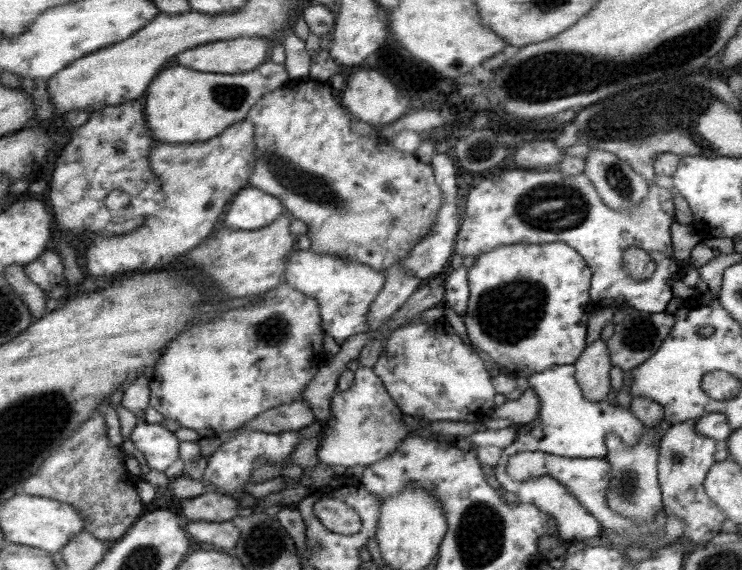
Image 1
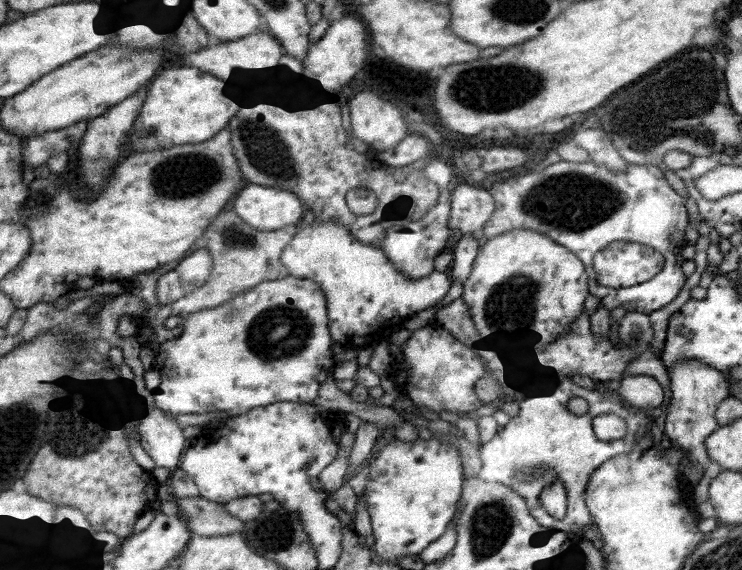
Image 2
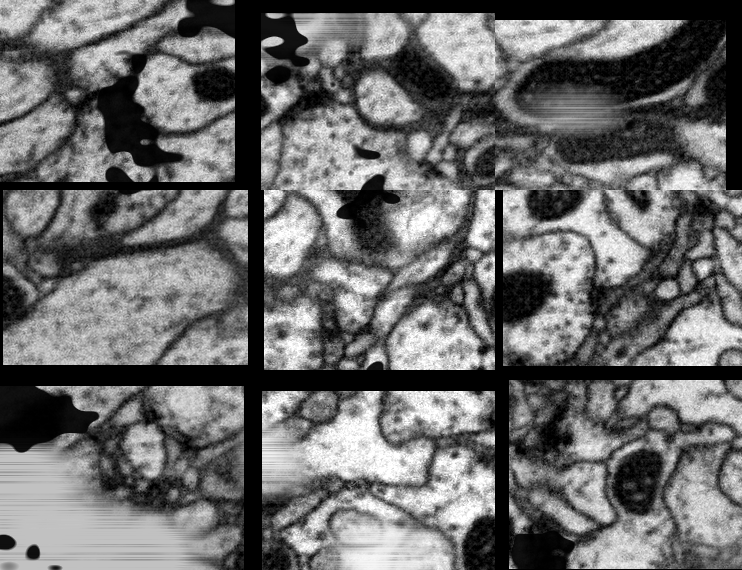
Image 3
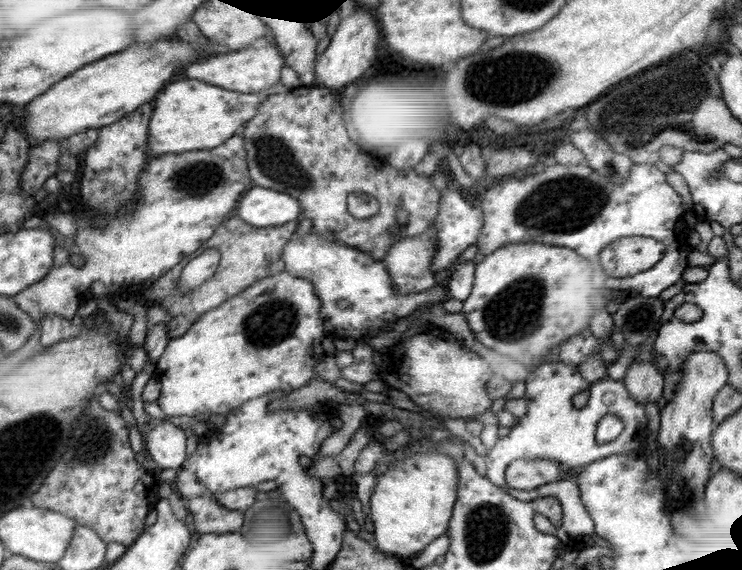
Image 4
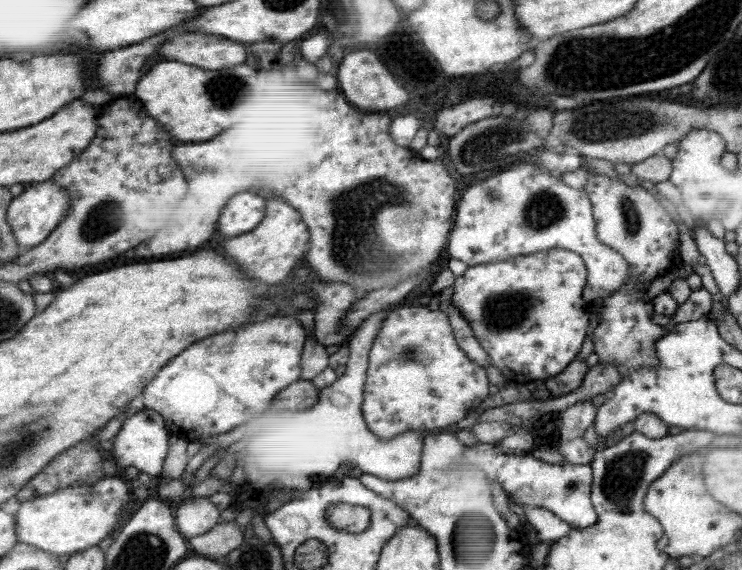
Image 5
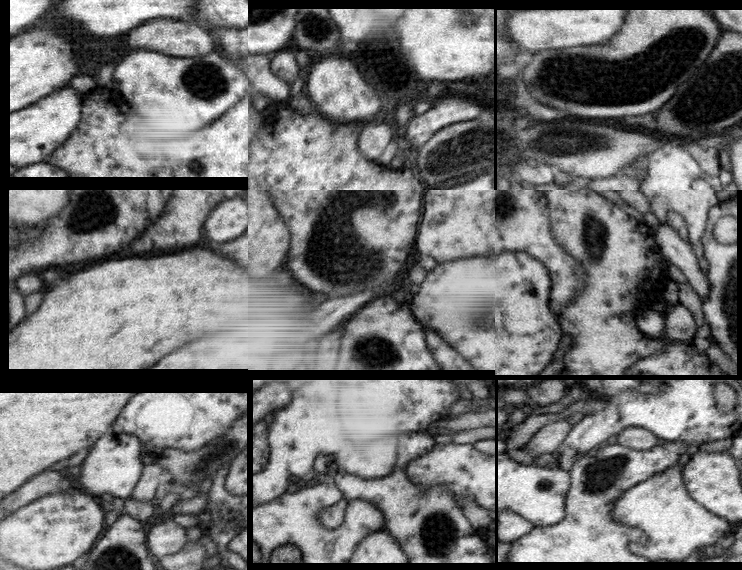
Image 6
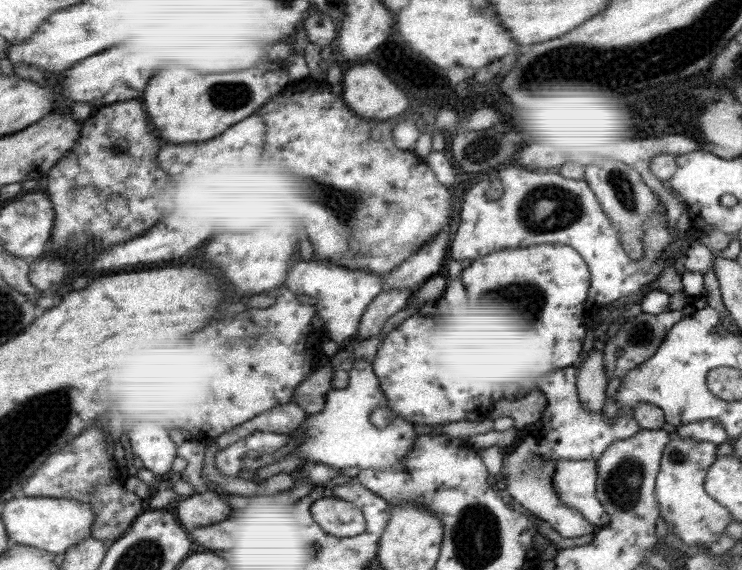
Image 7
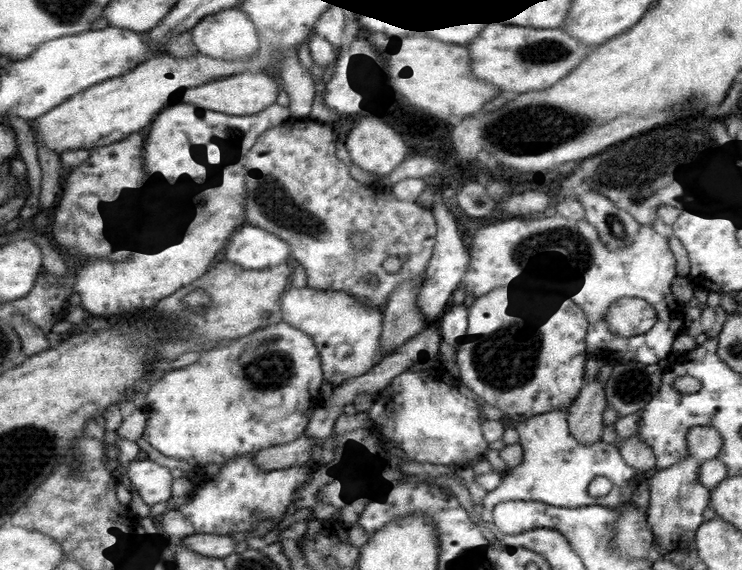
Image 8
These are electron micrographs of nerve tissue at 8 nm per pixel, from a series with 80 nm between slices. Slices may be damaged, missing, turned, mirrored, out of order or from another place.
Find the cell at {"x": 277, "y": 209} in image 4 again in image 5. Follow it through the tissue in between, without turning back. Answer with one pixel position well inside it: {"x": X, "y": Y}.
{"x": 244, "y": 212}

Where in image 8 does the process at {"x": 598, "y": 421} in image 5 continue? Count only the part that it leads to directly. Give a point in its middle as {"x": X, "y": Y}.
{"x": 726, "y": 402}

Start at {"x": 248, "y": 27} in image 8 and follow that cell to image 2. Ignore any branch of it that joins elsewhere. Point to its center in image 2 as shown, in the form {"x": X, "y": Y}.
{"x": 223, "y": 11}

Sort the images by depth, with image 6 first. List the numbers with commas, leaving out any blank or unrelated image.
6, 5, 3, 7, 1, 8, 4, 2

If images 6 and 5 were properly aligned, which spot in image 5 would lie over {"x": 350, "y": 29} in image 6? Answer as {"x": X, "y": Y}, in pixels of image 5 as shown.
{"x": 376, "y": 19}

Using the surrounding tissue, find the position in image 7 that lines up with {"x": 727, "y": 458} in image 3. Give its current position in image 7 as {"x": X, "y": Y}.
{"x": 713, "y": 460}

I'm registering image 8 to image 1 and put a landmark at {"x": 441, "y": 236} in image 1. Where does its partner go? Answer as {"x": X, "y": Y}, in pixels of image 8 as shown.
{"x": 438, "y": 281}

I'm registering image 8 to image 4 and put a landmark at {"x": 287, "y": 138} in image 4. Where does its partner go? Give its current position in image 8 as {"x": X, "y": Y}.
{"x": 282, "y": 172}

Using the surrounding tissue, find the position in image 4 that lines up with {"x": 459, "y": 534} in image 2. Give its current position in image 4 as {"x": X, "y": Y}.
{"x": 460, "y": 532}

